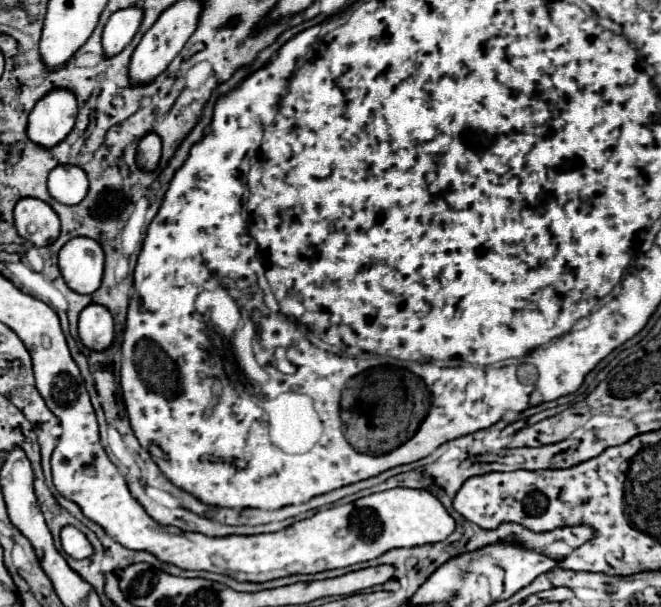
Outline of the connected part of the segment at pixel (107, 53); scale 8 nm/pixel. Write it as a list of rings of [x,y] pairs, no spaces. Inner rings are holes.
[[[128,7],[128,9],[116,11],[104,25],[104,33],[102,33],[104,57],[114,57],[126,45],[130,45],[132,37],[136,35],[136,31],[140,27],[140,21],[142,21],[142,9],[138,9],[138,7]]]

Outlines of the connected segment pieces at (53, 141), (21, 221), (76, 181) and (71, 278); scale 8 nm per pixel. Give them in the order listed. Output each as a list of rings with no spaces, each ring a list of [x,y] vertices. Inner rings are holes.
[[[50,91],[28,117],[28,139],[46,149],[58,145],[72,131],[76,111],[76,97],[70,91]]]
[[[20,199],[14,209],[16,231],[36,247],[54,243],[60,235],[60,219],[54,209],[40,199]]]
[[[62,165],[50,171],[48,191],[62,205],[78,205],[88,191],[86,173],[74,165]]]
[[[74,237],[60,249],[58,265],[66,285],[72,291],[92,295],[102,281],[104,251],[96,239]]]

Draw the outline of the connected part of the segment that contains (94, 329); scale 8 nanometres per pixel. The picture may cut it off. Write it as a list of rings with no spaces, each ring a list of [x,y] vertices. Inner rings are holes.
[[[90,305],[80,313],[78,335],[90,351],[104,351],[114,341],[114,319],[102,305]]]

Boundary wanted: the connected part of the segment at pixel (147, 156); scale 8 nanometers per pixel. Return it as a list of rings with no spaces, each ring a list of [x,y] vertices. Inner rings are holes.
[[[154,133],[146,135],[138,145],[138,155],[136,155],[138,167],[144,169],[144,171],[154,171],[158,167],[158,163],[160,163],[160,155],[162,155],[160,137],[154,135]]]

